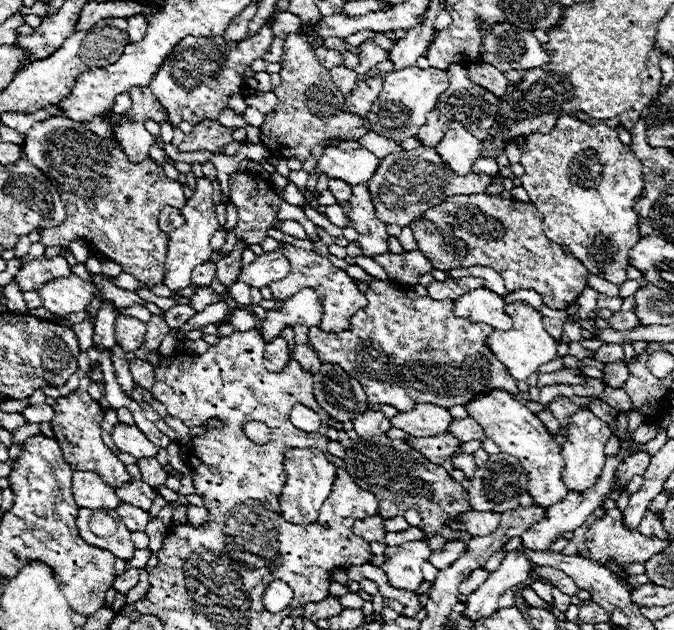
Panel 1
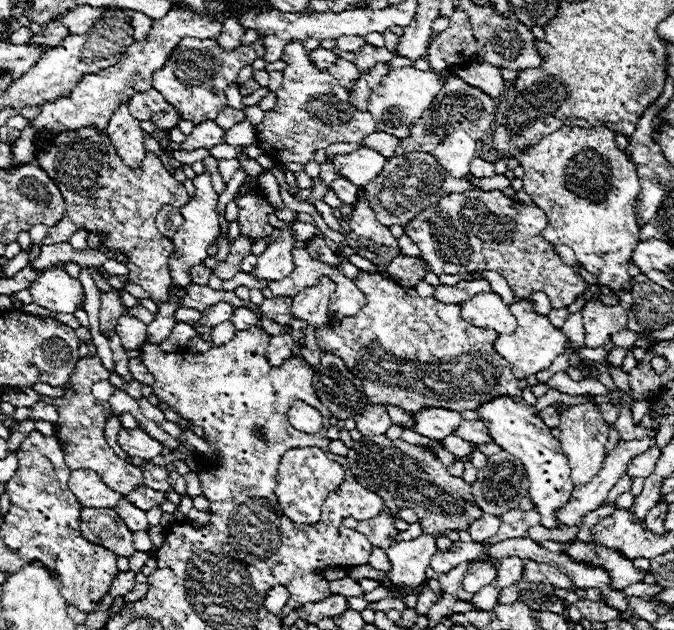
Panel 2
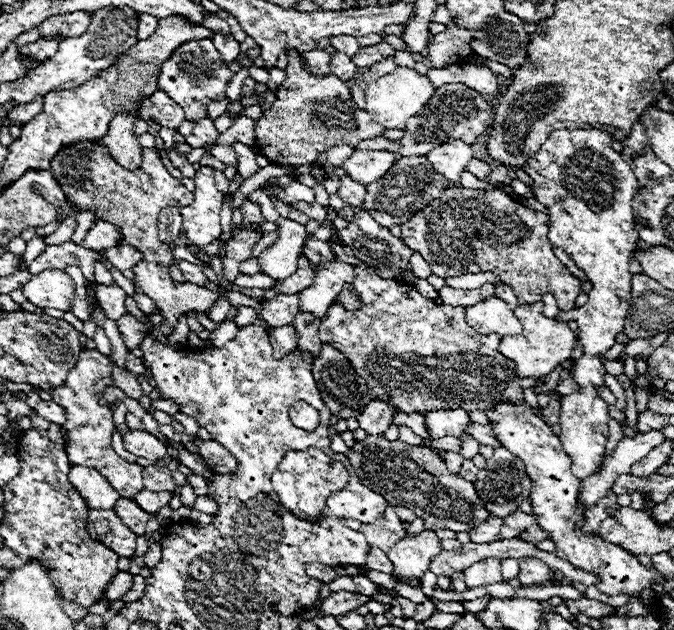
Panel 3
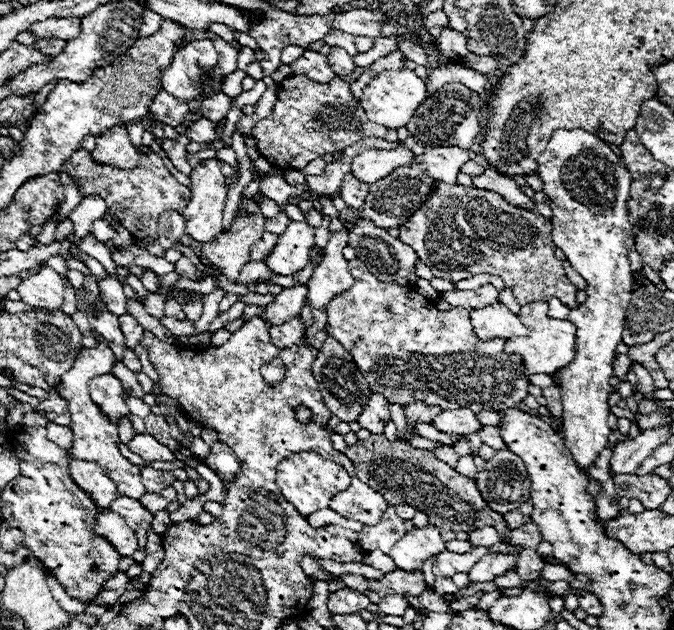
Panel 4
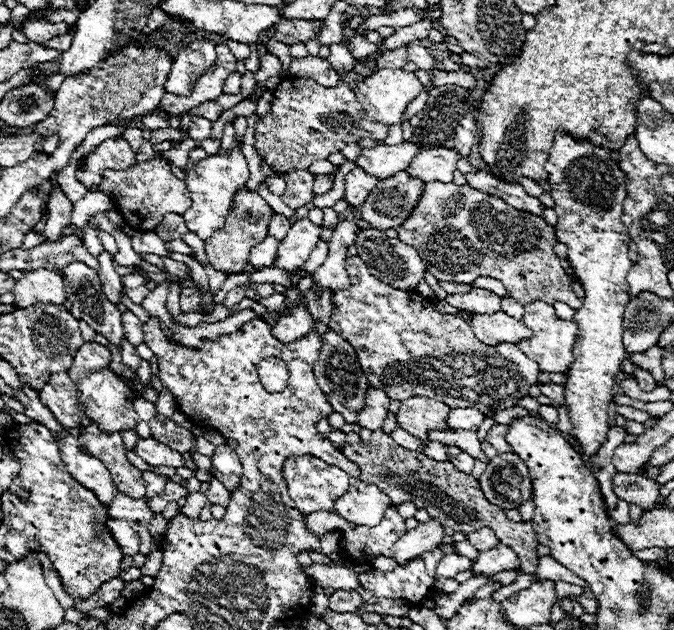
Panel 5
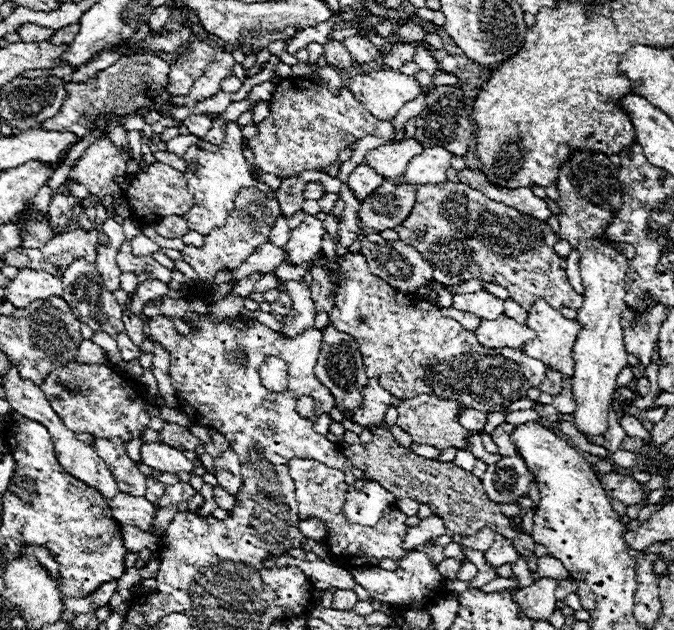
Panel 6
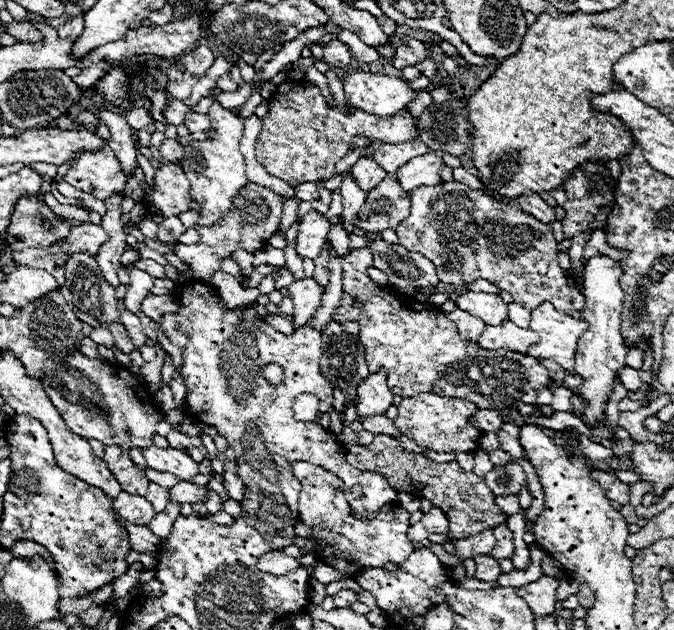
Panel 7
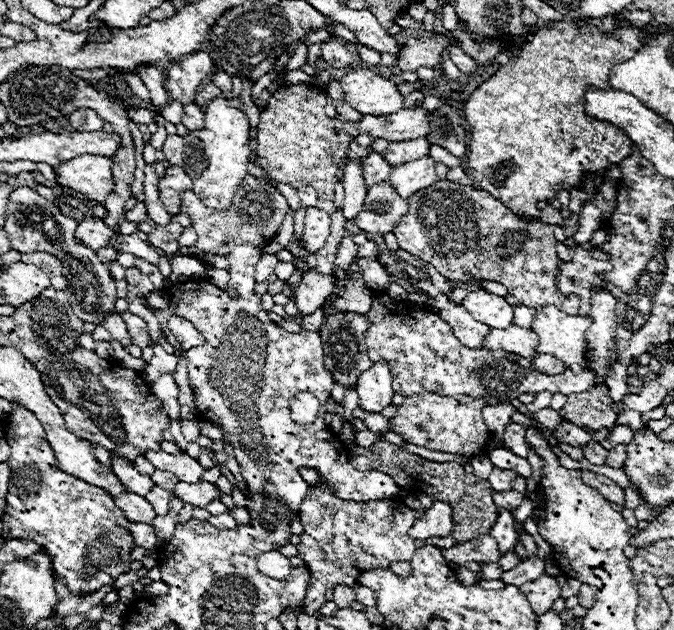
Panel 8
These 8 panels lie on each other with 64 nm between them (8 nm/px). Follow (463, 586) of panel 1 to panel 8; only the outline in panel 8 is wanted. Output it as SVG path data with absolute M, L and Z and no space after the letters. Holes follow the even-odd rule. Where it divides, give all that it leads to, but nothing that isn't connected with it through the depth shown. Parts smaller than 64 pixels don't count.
M500 508L500 520L490 528L490 534L496 538L498 542L498 550L502 554L510 552L514 548L516 542L516 528L514 528L514 516L510 512L504 512Z

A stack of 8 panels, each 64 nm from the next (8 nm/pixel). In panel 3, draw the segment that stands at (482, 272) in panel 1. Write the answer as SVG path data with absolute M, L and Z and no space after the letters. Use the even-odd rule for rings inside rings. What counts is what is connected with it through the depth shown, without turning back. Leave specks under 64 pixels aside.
M500 282L500 284L496 284L494 286L494 294L496 296L500 296L500 300L504 300L512 310L518 306L518 298L516 298L516 294L514 294L514 290L508 286L508 284L504 284L504 282Z

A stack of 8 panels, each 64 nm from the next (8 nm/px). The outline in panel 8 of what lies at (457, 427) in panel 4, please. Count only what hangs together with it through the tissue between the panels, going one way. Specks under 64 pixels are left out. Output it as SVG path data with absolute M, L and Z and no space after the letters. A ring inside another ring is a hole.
M498 404L498 406L492 406L492 408L484 406L484 408L482 408L482 418L484 418L486 428L488 428L496 438L500 438L502 432L504 432L504 428L510 424L510 416L514 414L514 410L516 410L516 408L514 408L512 404Z

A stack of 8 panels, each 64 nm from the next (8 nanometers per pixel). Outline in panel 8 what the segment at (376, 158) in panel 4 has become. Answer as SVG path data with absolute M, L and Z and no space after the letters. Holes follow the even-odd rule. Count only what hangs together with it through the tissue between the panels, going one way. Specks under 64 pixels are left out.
M420 138L420 140L390 144L386 150L382 150L382 156L394 168L408 160L416 160L416 156L428 156L428 152L430 152L430 144L426 142L426 138Z

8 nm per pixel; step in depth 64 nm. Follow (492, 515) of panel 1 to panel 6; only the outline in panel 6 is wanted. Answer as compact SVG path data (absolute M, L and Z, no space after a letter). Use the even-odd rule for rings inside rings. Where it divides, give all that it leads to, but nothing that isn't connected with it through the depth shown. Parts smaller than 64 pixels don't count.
M482 528L480 532L462 538L460 544L462 544L462 546L468 546L468 548L472 548L472 550L484 552L484 550L488 550L488 548L494 544L494 532L492 532L490 528Z

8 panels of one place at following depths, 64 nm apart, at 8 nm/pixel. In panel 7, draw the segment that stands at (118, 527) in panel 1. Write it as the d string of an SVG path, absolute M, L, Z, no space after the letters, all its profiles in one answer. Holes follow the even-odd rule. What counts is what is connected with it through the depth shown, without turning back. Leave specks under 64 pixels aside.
M128 524L126 532L128 532L128 540L130 540L130 548L132 550L136 550L136 552L159 551L162 540L152 534L152 530L148 526Z

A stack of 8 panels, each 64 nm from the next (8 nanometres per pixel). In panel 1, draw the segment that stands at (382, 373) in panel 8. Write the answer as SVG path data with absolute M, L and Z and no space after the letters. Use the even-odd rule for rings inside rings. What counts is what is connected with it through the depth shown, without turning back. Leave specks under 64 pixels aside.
M366 410L364 416L358 416L358 418L354 420L354 430L358 432L360 438L386 434L390 428L392 428L392 424L388 424L388 418L386 418L382 412Z

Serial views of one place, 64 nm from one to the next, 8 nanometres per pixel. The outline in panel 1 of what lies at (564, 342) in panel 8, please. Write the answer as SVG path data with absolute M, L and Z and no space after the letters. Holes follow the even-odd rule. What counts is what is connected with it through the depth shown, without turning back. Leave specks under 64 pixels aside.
M512 302L504 306L504 312L512 318L512 328L510 330L494 330L486 338L486 346L492 350L492 354L506 366L508 374L514 380L526 380L532 372L538 370L540 364L550 362L556 358L556 340L548 336L548 332L542 326L542 316L530 308L524 302Z

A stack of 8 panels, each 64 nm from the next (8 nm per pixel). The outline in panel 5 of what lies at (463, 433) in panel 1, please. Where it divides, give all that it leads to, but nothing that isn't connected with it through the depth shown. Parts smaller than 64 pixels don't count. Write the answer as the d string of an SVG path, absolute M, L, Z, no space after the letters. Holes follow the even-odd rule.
M496 424L496 426L492 426L492 428L488 430L488 434L486 434L484 440L490 442L498 452L512 452L510 444L506 442L506 424Z

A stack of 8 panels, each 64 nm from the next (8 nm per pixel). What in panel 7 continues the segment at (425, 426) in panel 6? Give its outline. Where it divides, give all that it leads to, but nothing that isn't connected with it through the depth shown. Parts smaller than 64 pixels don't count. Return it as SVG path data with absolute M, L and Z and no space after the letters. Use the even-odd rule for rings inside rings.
M420 394L412 398L404 398L398 404L398 416L394 420L396 428L414 440L416 444L432 450L432 452L474 452L476 440L482 436L478 428L468 428L468 416L476 412L478 408L474 404L468 404L468 400L452 400L452 398L440 398L436 394Z

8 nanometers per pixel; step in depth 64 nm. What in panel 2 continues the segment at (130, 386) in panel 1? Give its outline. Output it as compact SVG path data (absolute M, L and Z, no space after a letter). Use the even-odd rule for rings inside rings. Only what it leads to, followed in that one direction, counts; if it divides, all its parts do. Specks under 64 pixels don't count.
M116 332L110 336L110 348L112 348L112 354L114 354L114 362L116 362L116 374L118 374L122 380L130 382L132 376L130 376L130 372L128 372L128 354L126 354L126 350L122 348L120 338L116 336Z

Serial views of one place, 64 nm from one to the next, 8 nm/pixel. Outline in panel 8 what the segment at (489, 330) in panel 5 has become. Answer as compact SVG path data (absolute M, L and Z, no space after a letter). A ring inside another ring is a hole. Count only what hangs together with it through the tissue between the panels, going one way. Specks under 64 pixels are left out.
M512 324L512 326L504 328L504 330L490 328L488 336L484 338L484 348L516 352L518 356L528 356L528 360L532 360L536 356L538 340L540 338L536 336L536 332Z

